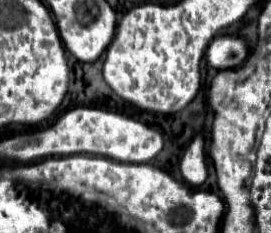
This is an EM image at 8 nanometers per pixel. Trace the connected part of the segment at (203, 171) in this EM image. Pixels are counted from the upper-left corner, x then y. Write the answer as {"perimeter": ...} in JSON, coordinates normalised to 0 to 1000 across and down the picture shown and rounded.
{"perimeter":[[[727,575],[712,592],[712,609],[690,627],[668,695],[661,695],[661,730],[675,755],[675,781],[690,781],[697,798],[727,807],[764,773],[764,687],[756,687],[756,592],[742,575]]]}

